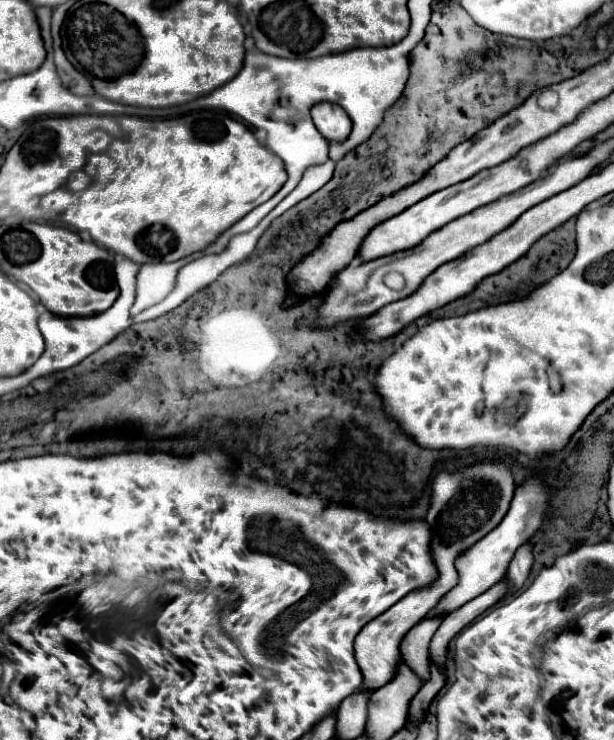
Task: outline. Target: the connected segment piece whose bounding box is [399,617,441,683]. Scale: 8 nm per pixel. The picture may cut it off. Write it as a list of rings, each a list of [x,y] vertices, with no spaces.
[[[427,617],[423,621],[419,621],[413,629],[409,629],[409,633],[403,637],[399,651],[401,651],[401,659],[407,661],[407,665],[411,665],[411,669],[415,669],[415,673],[421,673],[423,683],[429,681],[431,677],[431,669],[429,669],[429,641],[433,637],[433,633],[437,631],[441,623],[441,617]]]

